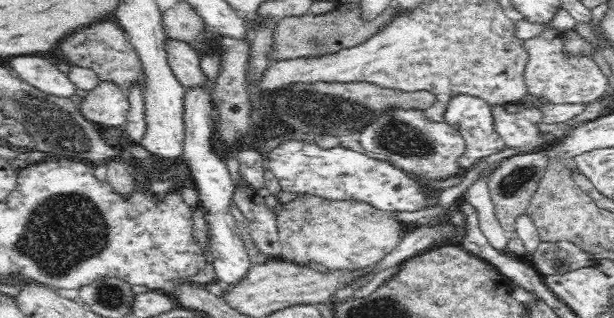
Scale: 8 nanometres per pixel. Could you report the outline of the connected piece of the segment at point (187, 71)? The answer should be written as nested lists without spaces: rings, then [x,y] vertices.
[[[167,40],[168,64],[185,88],[203,85],[207,78],[200,66],[200,55],[185,42]]]

